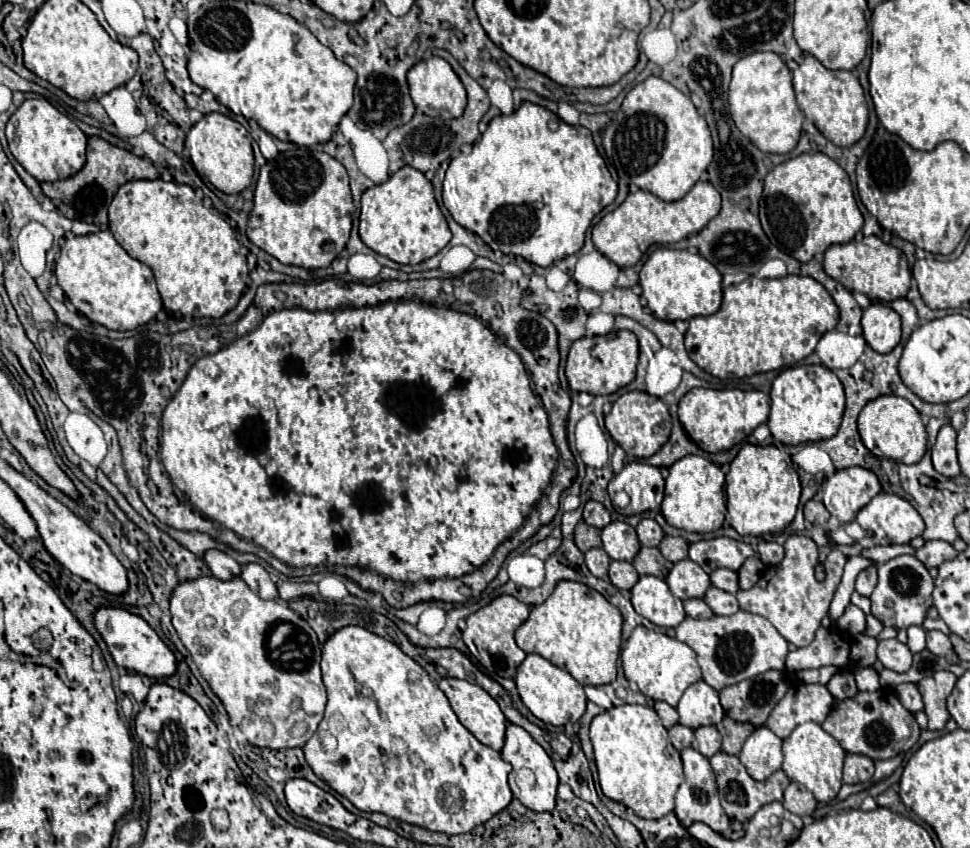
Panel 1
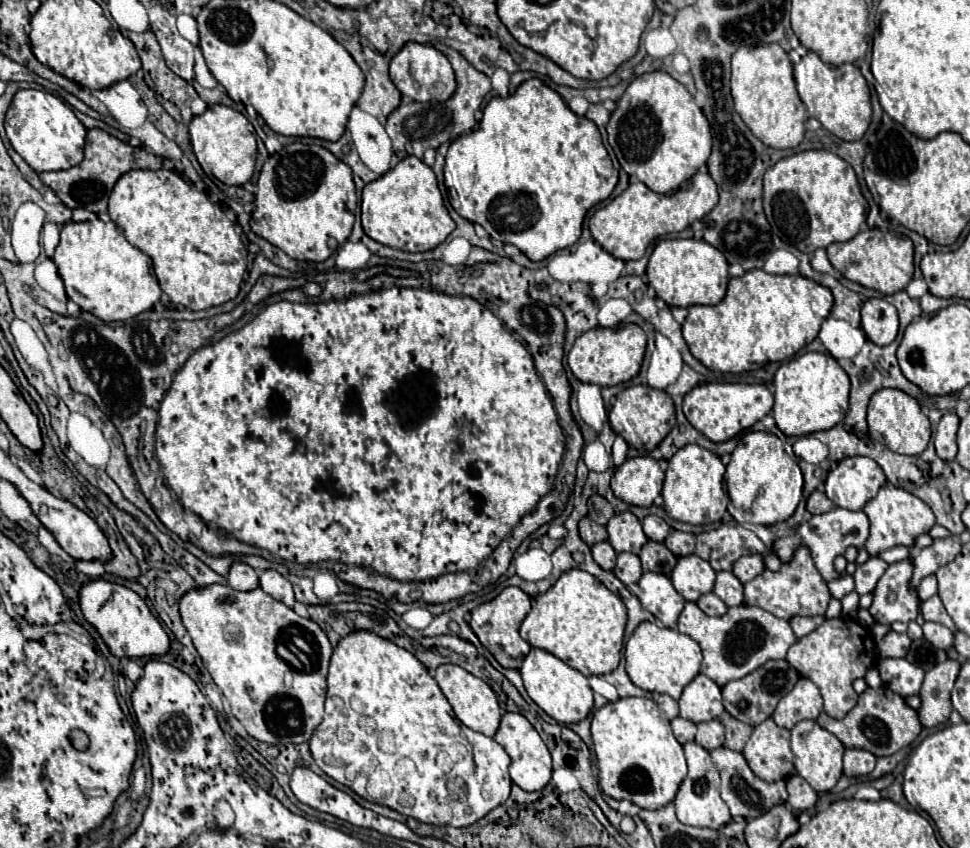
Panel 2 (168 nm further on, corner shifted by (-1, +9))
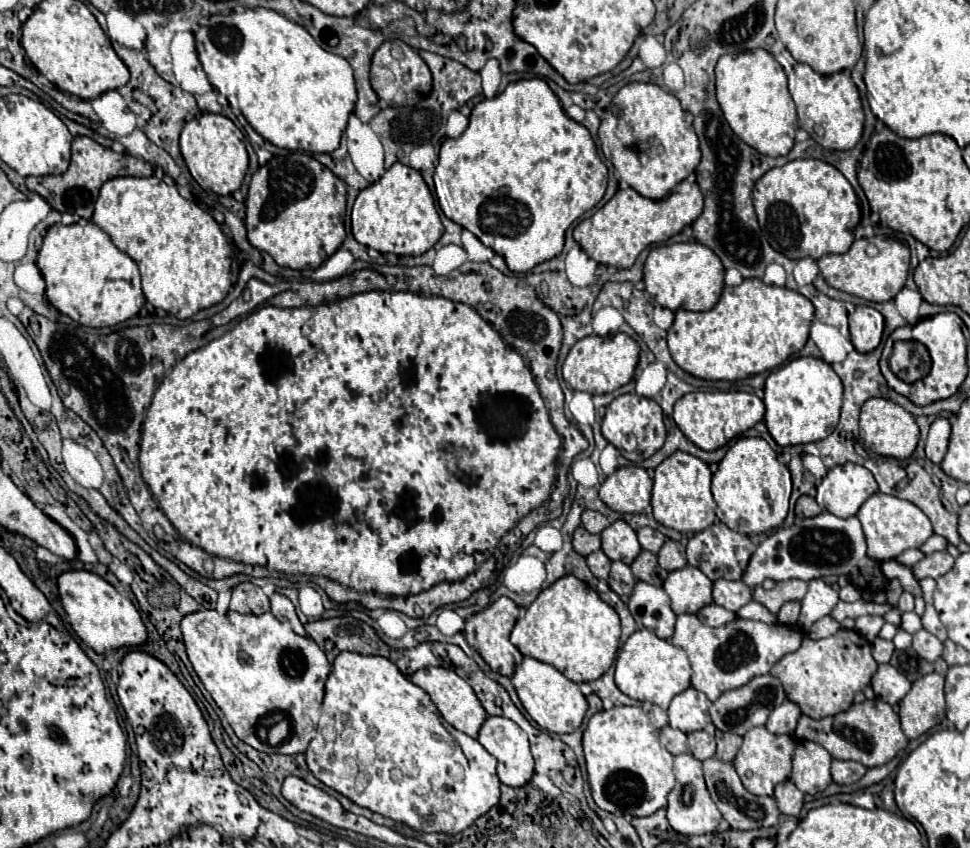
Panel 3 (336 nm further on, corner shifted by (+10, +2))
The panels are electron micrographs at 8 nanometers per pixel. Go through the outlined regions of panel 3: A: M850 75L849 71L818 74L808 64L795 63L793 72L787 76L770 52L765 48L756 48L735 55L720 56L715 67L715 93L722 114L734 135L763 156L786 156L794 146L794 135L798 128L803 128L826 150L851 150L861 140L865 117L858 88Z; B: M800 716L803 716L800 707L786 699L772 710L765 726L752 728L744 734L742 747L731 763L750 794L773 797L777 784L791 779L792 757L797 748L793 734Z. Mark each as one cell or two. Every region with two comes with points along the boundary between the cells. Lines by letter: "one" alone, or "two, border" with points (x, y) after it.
A: two, border (787, 76), (788, 91), (794, 103), (799, 127)
B: two, border (764, 727), (771, 733), (788, 733), (792, 735)

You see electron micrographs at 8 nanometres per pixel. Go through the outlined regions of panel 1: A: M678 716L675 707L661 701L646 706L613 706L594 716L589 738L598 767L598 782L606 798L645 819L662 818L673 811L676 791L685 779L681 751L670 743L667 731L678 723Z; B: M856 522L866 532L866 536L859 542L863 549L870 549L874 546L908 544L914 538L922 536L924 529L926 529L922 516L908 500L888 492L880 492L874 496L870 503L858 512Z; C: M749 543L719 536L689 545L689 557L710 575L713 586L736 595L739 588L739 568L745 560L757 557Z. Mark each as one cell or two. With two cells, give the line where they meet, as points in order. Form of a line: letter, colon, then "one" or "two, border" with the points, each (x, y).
A: two, border (652, 704), (651, 706), (667, 728)
B: one
C: two, border (736, 571), (728, 567), (718, 567), (709, 574)

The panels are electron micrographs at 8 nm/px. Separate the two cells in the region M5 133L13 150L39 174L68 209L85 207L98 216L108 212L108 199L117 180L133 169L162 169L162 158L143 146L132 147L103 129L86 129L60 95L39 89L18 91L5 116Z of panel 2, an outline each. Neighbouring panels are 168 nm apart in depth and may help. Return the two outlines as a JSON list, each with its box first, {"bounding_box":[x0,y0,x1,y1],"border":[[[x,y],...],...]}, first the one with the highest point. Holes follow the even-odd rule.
[{"bounding_box":[4,89,88,174],"border":[[[39,89],[18,91],[8,107],[4,122],[5,133],[13,150],[38,174],[71,169],[84,159],[88,129],[60,95]]]},{"bounding_box":[39,128,162,217],"border":[[[94,128],[86,133],[84,159],[79,165],[62,171],[43,172],[39,174],[39,178],[68,209],[85,207],[101,217],[107,215],[108,199],[113,186],[123,174],[133,169],[162,169],[162,158],[143,146],[132,147],[129,143],[109,135],[103,129]]]}]

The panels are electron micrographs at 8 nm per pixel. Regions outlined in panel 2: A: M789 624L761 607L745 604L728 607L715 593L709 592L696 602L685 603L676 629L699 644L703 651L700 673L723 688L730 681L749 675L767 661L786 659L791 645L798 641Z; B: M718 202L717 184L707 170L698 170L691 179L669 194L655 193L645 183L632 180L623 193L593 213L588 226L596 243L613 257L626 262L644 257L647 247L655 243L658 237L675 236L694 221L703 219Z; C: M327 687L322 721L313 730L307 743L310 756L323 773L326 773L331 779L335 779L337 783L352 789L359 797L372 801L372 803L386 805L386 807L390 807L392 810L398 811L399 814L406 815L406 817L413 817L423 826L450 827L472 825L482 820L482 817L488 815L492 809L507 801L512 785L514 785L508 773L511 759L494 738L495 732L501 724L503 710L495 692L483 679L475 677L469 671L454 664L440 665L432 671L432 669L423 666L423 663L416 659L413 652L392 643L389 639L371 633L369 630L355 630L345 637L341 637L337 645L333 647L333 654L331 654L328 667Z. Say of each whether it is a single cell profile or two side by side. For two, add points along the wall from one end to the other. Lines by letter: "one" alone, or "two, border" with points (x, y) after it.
A: two, border (696, 601), (696, 604), (702, 610), (712, 615), (722, 614), (728, 607)
B: one
C: two, border (433, 671), (432, 675), (450, 704), (453, 715), (463, 724), (493, 738)

